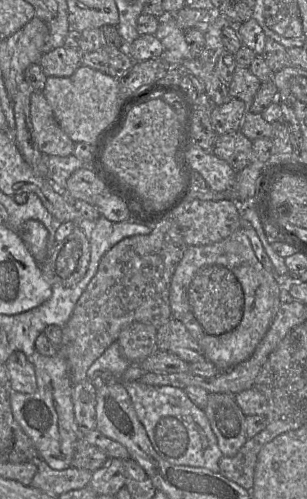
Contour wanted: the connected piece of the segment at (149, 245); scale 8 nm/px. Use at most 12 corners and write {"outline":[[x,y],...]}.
{"outline":[[172,213],[102,256],[62,327],[73,384],[128,325],[171,319]]}

